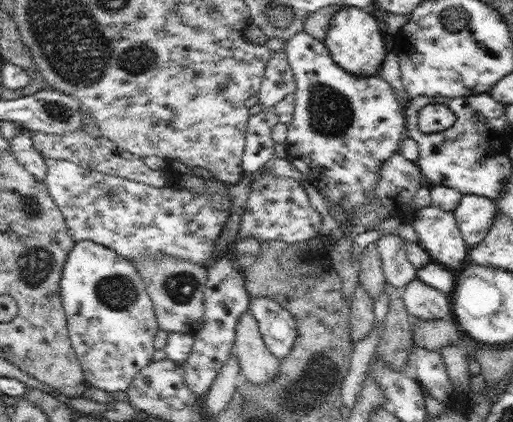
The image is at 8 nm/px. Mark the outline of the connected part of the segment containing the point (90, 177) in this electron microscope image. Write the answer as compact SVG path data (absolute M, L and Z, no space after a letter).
M45 157L44 160L47 164L44 183L55 206L64 216L71 237L76 242L89 239L101 243L132 262L143 257L169 255L173 259L185 259L203 266L213 253L215 241L219 239L223 226L229 219L231 201L227 195L196 195L192 191L170 188L167 185L156 188L109 175L99 169L90 170L65 159Z

